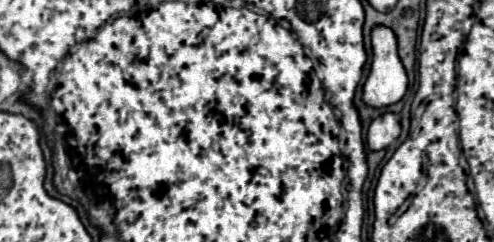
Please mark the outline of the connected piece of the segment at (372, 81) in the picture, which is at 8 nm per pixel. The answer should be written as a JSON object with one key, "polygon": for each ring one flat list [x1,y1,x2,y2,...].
{"polygon":[[374,26,372,34,372,64,364,82,364,102,372,108,398,102,408,88,408,76,398,56,398,40,392,28]]}

